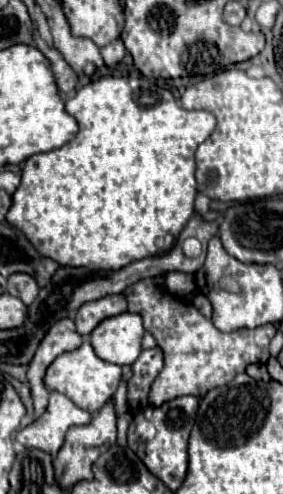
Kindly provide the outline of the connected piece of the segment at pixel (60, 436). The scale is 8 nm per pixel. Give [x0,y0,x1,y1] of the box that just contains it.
[16,391,92,455]

